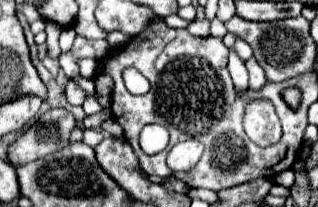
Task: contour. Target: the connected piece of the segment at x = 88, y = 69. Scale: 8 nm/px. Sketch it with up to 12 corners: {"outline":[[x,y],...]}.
{"outline":[[81,59],[80,74],[87,80],[95,78],[96,60]]}

